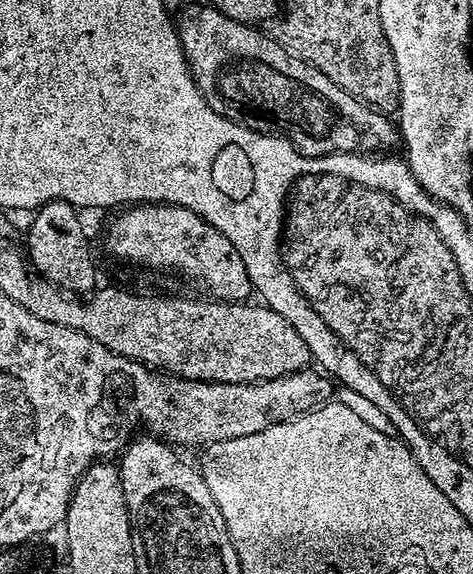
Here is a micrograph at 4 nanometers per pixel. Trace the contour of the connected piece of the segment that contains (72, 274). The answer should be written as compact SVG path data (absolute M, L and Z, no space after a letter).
M50 200L34 213L31 229L27 232L25 254L32 268L51 284L72 294L90 294L95 291L95 264L91 261L91 244L87 232L79 221L75 205L64 200Z

